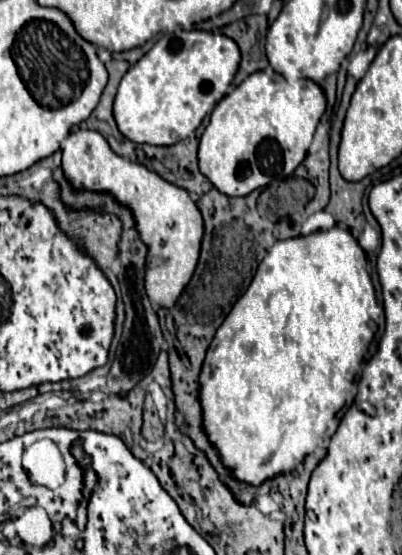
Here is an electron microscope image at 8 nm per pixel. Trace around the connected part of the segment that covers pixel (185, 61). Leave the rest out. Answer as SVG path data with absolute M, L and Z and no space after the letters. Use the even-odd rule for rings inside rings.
M190 30L162 36L122 78L114 100L118 130L134 144L172 146L186 140L226 96L240 64L240 50L220 32Z

